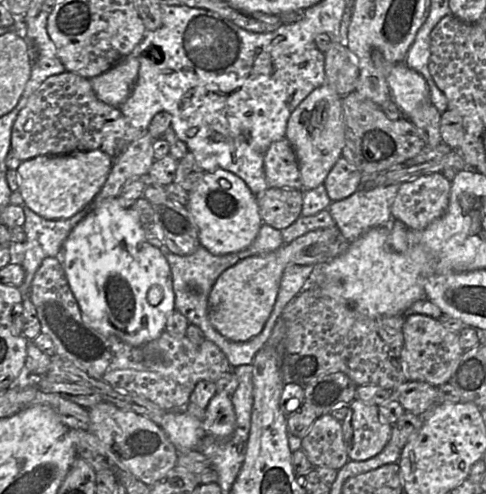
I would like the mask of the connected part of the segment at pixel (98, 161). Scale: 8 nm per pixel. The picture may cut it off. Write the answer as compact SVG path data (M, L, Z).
M101 150L65 155L37 156L22 161L17 172L25 206L48 220L68 219L93 202L103 188L114 163L113 157Z

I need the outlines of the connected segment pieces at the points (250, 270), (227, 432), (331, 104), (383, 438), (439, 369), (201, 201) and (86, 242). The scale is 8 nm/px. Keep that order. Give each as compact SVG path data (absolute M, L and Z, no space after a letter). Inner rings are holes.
M337 226L310 231L276 251L247 257L224 271L209 295L211 324L221 335L234 342L245 342L258 335L270 317L286 267L290 264L318 265L331 260L329 252L340 234Z
M217 392L205 408L202 424L206 435L213 435L219 439L230 437L236 425L231 396Z
M327 83L314 89L291 113L285 138L289 141L301 174L302 190L311 190L322 185L342 156L344 147L344 124L342 97Z
M354 399L342 423L343 440L350 460L365 461L380 453L391 437L392 425L384 422L378 406Z
M411 314L405 317L403 335L404 345L399 360L408 381L427 382L435 387L447 383L464 352L460 345L459 332L447 329L439 319Z
M224 169L205 172L197 185L188 192L188 197L187 209L197 225L200 245L213 255L226 255L248 248L255 240L263 224L256 196L243 180Z
M119 197L107 198L101 202L97 202L94 208L77 223L63 244L60 252L60 262L63 265L71 291L83 316L86 318L86 322L100 333L113 335L132 346L139 346L156 339L165 330L167 319L175 310L175 295L170 266L165 257L164 249L156 248L146 240L143 225L137 221L137 217L131 210L131 206L125 208L121 205Z

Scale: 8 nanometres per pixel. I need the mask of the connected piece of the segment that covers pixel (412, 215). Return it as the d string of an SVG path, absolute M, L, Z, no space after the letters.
M442 173L401 183L391 207L392 221L403 222L412 230L425 229L446 212L451 184Z

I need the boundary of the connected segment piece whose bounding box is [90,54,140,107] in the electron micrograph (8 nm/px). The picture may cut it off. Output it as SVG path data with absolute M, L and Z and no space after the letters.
M130 54L108 71L90 79L92 89L99 100L119 107L129 97L138 78L139 68L139 59Z

